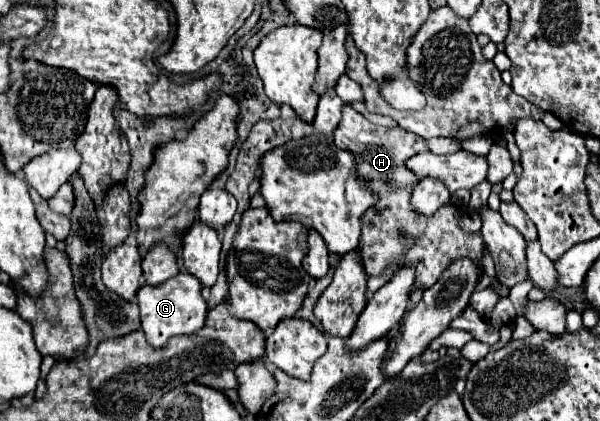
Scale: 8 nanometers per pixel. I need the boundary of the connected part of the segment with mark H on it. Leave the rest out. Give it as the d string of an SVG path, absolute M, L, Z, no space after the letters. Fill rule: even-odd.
M350 106L342 108L342 120L338 128L334 130L334 144L342 150L356 154L356 168L358 176L366 180L366 188L370 188L378 196L378 204L374 208L368 208L362 216L362 260L368 276L382 276L388 266L394 266L394 272L398 272L404 266L410 266L416 270L416 278L412 284L412 290L426 290L440 274L458 258L470 258L480 268L484 260L484 238L480 232L472 234L460 228L462 210L448 202L444 204L434 216L418 216L410 208L410 192L414 190L414 172L406 168L406 160L410 156L416 156L420 152L428 150L426 140L422 140L418 134L406 132L404 128L384 128L368 122L360 112L356 112ZM406 242L414 242L408 250L404 250Z

